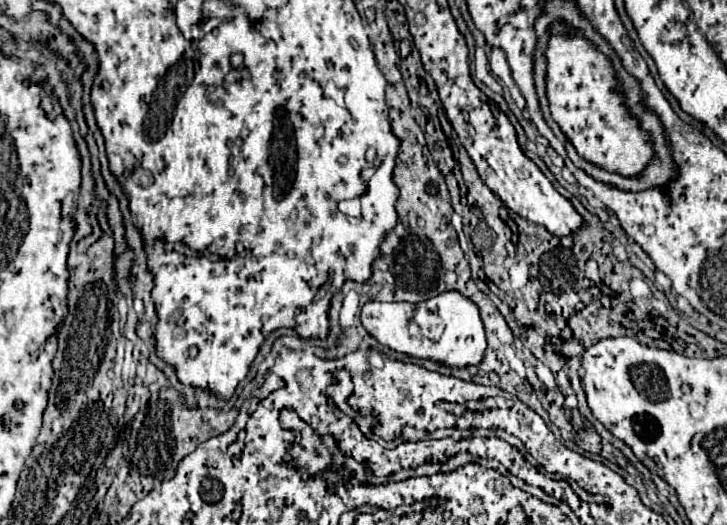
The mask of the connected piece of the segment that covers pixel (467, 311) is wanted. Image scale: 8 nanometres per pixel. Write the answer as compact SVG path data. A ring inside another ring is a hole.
M447 291L423 303L365 303L361 323L381 345L417 359L429 359L447 367L463 369L479 365L485 357L487 339L477 305L461 293Z

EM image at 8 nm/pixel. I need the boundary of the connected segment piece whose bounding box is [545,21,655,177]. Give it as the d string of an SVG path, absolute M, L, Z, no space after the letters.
M553 21L547 27L547 99L553 121L561 127L577 153L607 173L639 177L655 159L653 137L627 109L627 97L621 91L613 63L579 29L565 21Z

